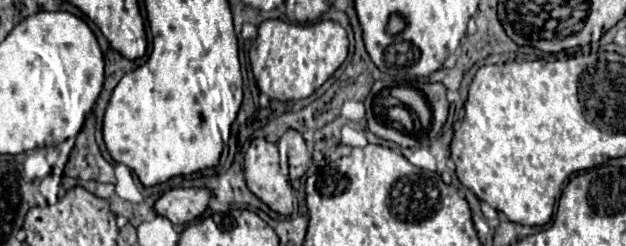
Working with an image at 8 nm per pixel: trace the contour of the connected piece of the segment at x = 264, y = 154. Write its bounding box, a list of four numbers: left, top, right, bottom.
[244,138,294,214]

